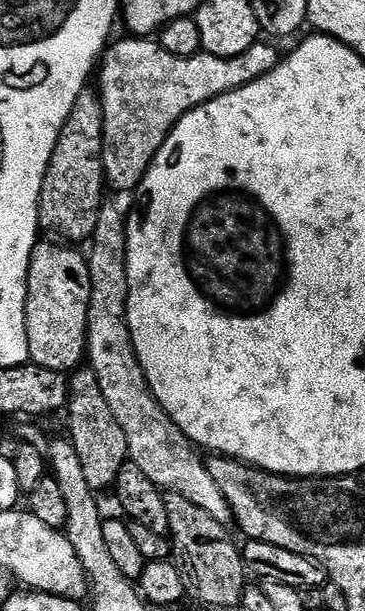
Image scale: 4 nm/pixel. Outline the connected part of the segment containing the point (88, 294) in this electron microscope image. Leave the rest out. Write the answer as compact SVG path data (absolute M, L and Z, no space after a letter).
M61 245L58 251L53 251L45 259L45 264L40 264L39 270L35 275L35 290L31 295L31 306L29 309L29 354L31 356L32 362L36 366L42 367L43 369L51 369L52 371L60 371L62 373L70 373L76 369L80 363L84 364L87 359L87 352L89 350L89 314L92 311L93 305L93 278L91 277L91 269L89 268L88 258L83 254L80 255L80 250L74 249L69 245Z

